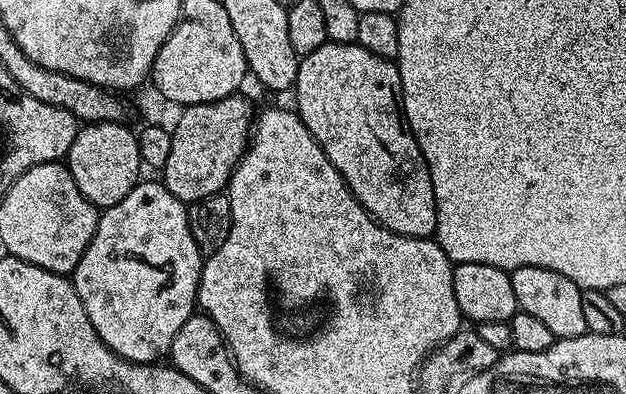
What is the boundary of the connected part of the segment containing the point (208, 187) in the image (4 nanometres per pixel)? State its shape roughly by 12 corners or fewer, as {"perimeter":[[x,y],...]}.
{"perimeter":[[241,93],[187,106],[164,185],[193,204],[229,187],[256,109]]}

